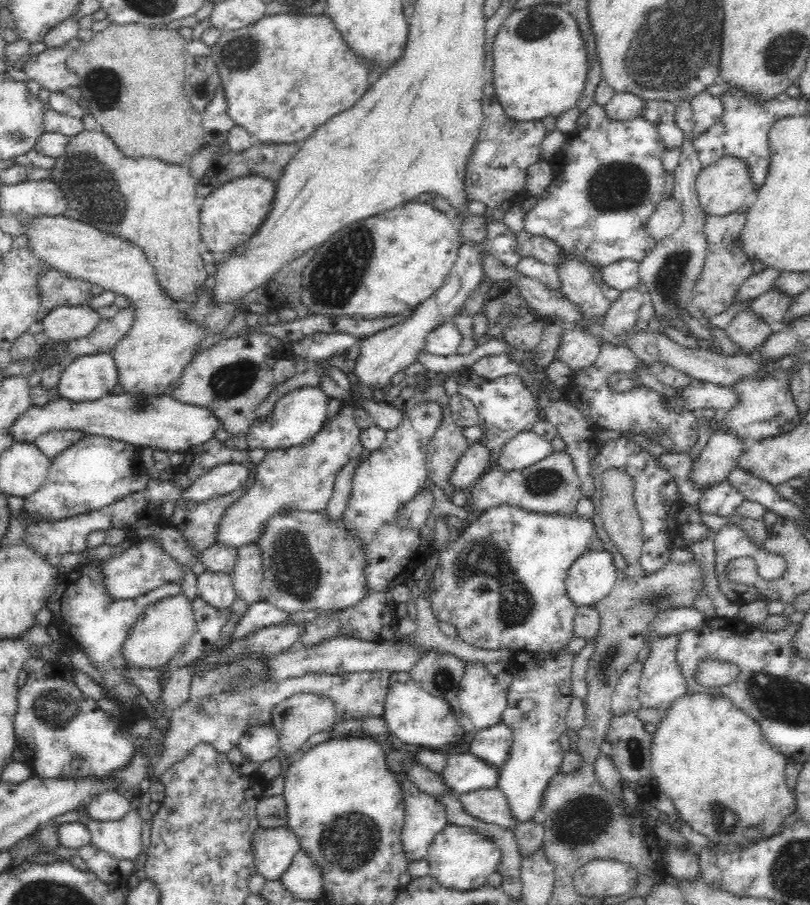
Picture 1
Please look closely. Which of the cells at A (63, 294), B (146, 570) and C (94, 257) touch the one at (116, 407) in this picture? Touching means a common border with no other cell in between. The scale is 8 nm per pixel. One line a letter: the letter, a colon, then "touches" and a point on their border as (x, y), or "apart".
A: apart
B: apart
C: touches (143, 392)

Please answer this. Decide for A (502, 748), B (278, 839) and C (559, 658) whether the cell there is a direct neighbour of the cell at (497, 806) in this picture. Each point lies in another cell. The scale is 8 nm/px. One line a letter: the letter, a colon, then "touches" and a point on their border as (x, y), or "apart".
A: apart
B: apart
C: touches (507, 803)

